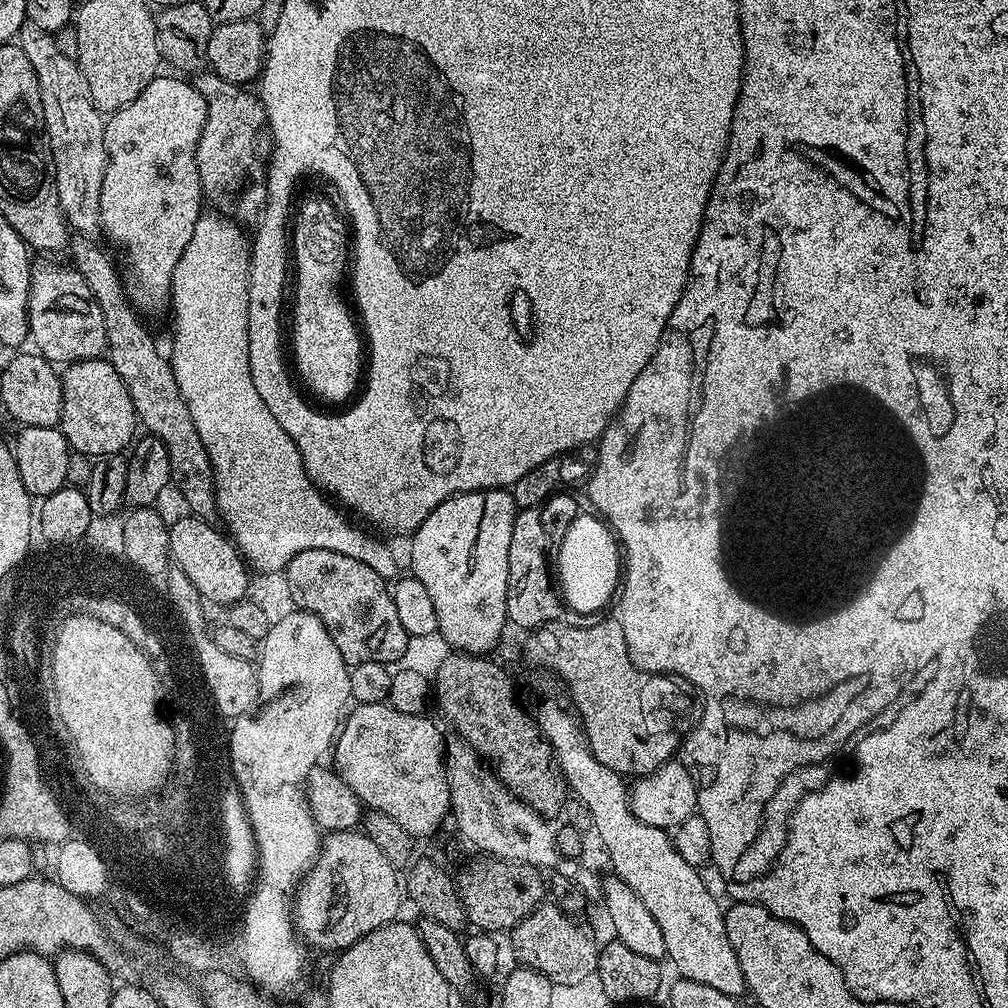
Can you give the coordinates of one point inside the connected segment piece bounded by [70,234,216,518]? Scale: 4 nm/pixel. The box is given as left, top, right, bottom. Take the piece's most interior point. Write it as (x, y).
(147, 374)

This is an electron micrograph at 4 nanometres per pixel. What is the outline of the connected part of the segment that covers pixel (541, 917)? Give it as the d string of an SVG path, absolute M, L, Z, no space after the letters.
M555 903L540 904L522 922L515 925L511 932L510 944L516 962L523 967L542 973L556 984L565 985L586 976L599 956L599 943L596 944L591 934L578 926L567 913Z

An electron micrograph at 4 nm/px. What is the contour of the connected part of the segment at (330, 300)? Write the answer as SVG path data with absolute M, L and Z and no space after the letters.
M308 200L300 208L297 216L295 213L292 227L294 230L292 232L292 248L290 244L290 250L292 253L292 272L295 276L296 274L296 284L294 286L294 304L292 306L292 348L290 344L290 356L292 359L292 364L294 367L295 375L299 380L299 383L309 392L316 396L318 399L328 403L336 405L328 406L340 406L346 401L352 394L353 396L357 393L359 386L362 382L362 375L364 372L364 342L357 324L355 317L351 316L341 294L340 294L340 284L342 282L342 276L346 274L348 265L346 266L346 258L350 256L350 236L348 233L347 225L340 222L340 216L336 212L335 208L326 200Z

